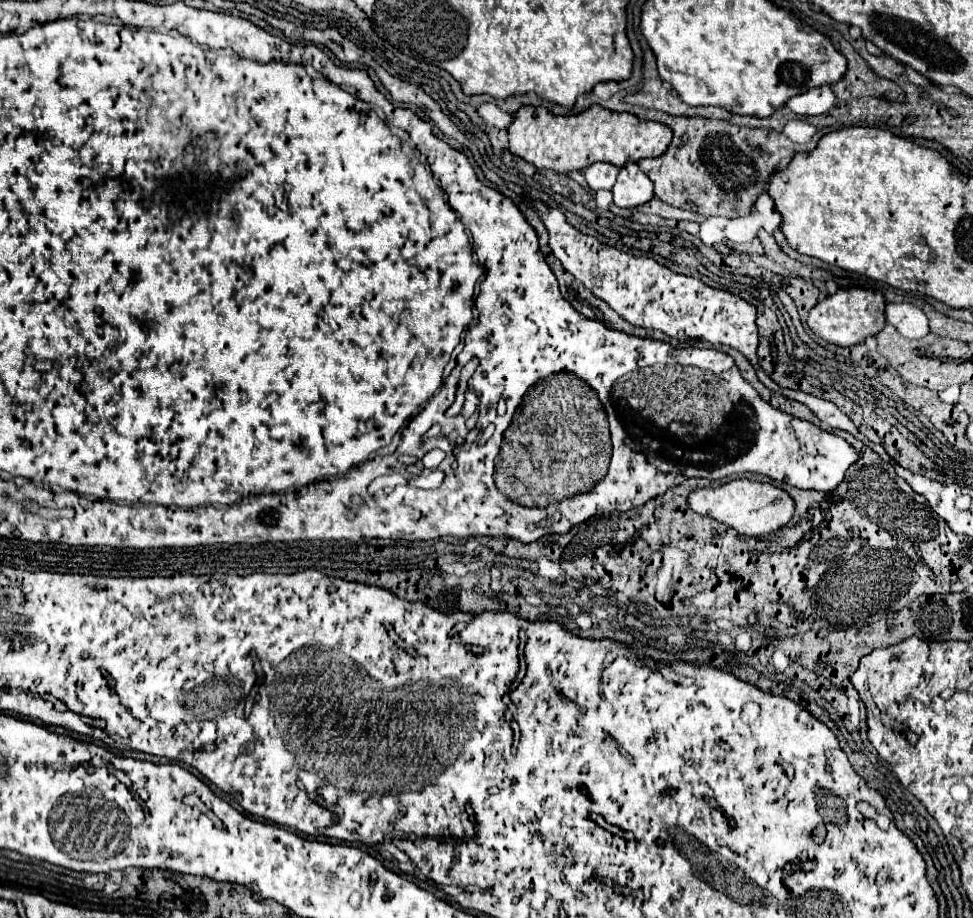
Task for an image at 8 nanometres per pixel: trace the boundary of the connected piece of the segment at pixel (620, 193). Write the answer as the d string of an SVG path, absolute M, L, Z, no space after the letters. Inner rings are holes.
M621 169L617 183L613 187L613 203L617 207L639 207L643 203L647 203L653 197L653 183L647 175L643 175L641 171L631 177L627 173L627 169Z

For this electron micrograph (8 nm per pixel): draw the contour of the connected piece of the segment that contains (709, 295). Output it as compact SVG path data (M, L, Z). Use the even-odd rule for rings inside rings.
M543 207L539 211L541 221L549 231L549 247L553 255L565 263L567 271L571 271L577 279L583 281L587 289L593 291L595 297L603 299L613 311L617 311L623 319L637 327L651 327L667 333L669 337L679 337L685 333L687 339L703 339L717 345L727 345L741 351L753 369L757 371L759 381L803 405L807 405L821 421L831 425L833 429L849 431L853 427L851 419L831 401L819 399L811 393L781 389L757 363L757 325L755 325L755 307L749 305L739 295L727 293L723 289L707 287L703 281L695 277L685 277L669 271L667 267L659 265L651 257L637 257L631 253L623 253L613 246L599 243L595 237L583 235L575 227L571 227L563 215L563 211L553 207Z

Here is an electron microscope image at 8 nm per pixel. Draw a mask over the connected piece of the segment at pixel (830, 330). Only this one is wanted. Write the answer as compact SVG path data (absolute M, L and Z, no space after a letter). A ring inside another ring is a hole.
M863 287L837 289L835 295L827 295L809 311L807 325L815 335L825 339L827 343L851 347L855 343L865 341L869 335L877 335L885 327L885 297L881 291Z

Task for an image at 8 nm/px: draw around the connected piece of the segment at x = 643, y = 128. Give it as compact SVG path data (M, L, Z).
M593 105L571 117L555 117L543 107L521 107L513 119L509 127L511 153L539 169L551 169L555 173L581 171L597 161L625 167L629 161L637 163L647 157L663 155L673 139L671 127L663 123L639 119L633 113L613 113L601 105Z

